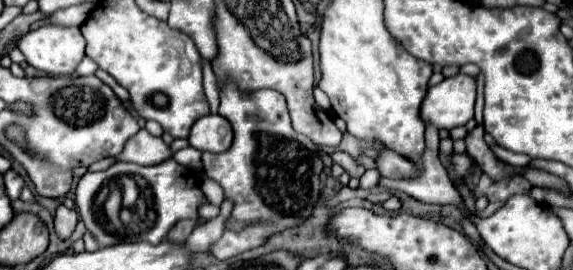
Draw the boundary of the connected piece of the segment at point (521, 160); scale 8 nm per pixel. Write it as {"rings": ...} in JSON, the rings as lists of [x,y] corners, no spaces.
{"rings":[[[499,145],[491,146],[490,148],[498,158],[503,160],[503,162],[513,164],[513,166],[527,166],[527,164],[533,160],[533,158],[529,158],[527,155],[519,155],[517,153],[510,152]]]}

